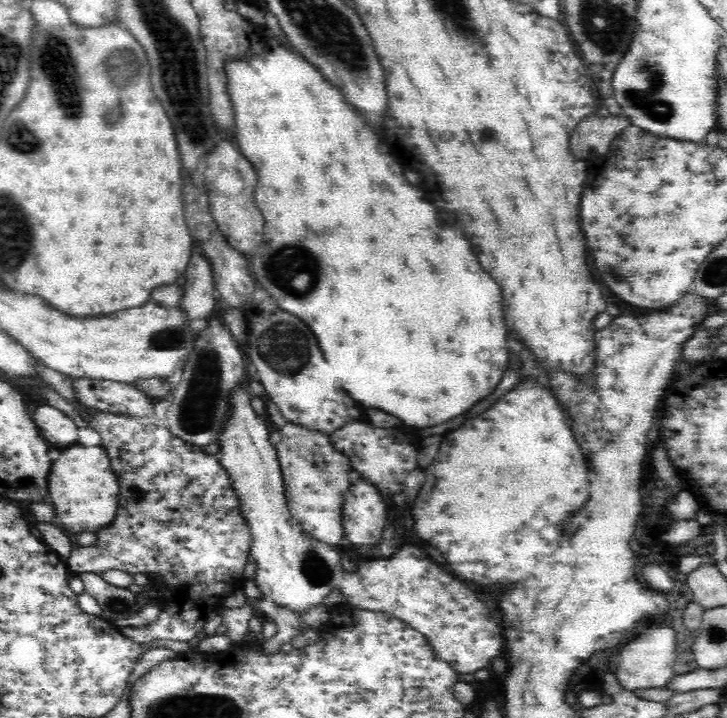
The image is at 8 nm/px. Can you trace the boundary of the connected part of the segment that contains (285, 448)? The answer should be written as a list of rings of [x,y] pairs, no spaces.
[[[286,423],[279,432],[282,438],[275,447],[285,482],[287,507],[293,522],[323,543],[333,546],[340,544],[345,535],[341,525],[342,507],[352,486],[348,481],[353,470],[349,460],[332,446],[329,435],[304,430],[294,423]]]

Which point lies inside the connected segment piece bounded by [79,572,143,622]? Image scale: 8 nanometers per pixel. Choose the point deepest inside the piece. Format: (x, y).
(115, 602)

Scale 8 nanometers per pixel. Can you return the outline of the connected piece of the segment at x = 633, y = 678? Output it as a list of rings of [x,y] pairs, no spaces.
[[[671,622],[650,624],[644,634],[640,634],[634,642],[624,646],[620,660],[618,660],[618,670],[616,678],[624,689],[633,692],[637,689],[650,689],[665,686],[670,682],[670,678],[675,676],[674,665],[676,652],[676,635],[671,627]]]

